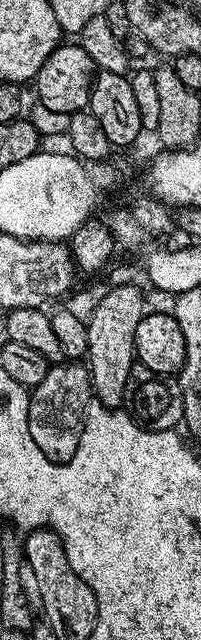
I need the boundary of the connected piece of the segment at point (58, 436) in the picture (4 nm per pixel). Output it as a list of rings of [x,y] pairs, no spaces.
[[[55,363],[48,368],[45,379],[30,390],[27,422],[33,443],[52,459],[72,457],[81,439],[87,402],[92,400],[91,375],[83,363]]]

